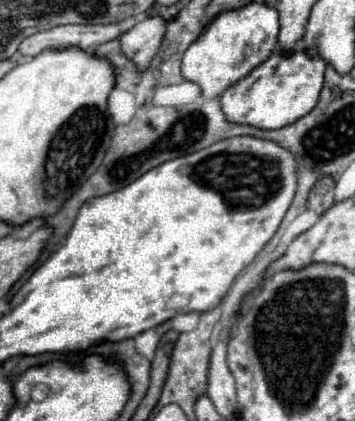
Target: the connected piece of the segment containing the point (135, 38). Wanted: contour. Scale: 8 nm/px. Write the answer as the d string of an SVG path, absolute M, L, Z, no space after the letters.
M145 17L143 21L139 21L135 27L131 27L127 33L119 37L123 55L133 61L131 71L135 69L137 75L145 73L151 59L161 47L163 35L165 35L165 21L161 17Z

